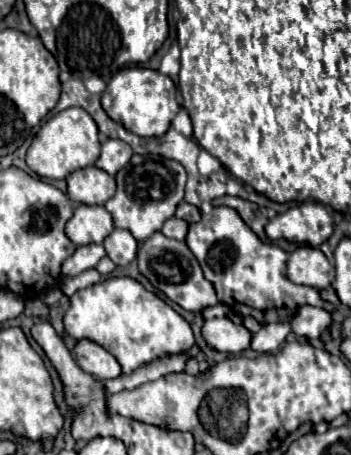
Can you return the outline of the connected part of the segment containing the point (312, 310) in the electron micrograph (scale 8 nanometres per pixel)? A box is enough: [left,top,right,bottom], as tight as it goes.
[290,307,332,339]

